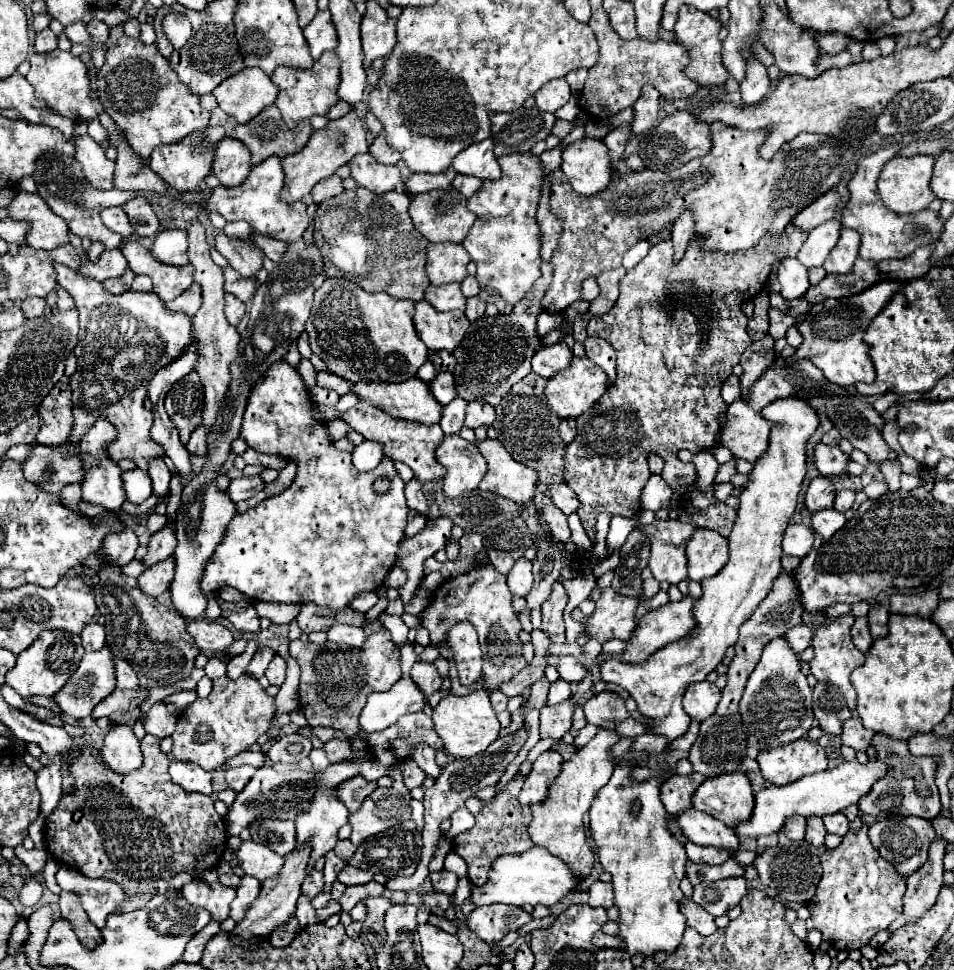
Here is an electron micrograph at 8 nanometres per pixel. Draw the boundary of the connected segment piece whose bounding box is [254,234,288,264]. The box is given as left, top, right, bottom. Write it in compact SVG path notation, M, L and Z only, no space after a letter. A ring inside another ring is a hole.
M254 234L254 240L256 240L256 244L264 250L264 254L266 254L272 262L276 262L276 264L282 262L288 244L280 242L280 240L274 240L274 238L268 238L268 236L262 236L262 234Z

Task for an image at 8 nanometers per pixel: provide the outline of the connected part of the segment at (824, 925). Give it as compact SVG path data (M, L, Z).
M866 826L844 836L836 850L826 850L820 856L824 868L822 880L814 898L808 902L814 928L822 932L824 942L836 950L858 950L870 942L870 938L886 930L902 914L902 896L906 880L888 868L888 862L876 854L876 848L866 836Z

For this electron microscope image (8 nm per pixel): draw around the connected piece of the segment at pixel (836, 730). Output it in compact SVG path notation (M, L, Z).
M818 682L814 686L814 702L814 716L820 728L826 734L840 734L844 720L852 716L844 694L840 694L840 690L830 682Z

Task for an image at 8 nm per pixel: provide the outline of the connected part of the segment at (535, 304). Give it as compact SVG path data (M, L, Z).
M542 262L542 276L536 280L532 292L520 300L510 314L498 314L494 318L484 316L470 326L468 338L464 338L460 350L456 350L456 392L460 398L472 402L500 404L502 396L530 372L530 358L540 348L536 336L536 318L540 314L540 300L544 298L552 282L552 262Z

